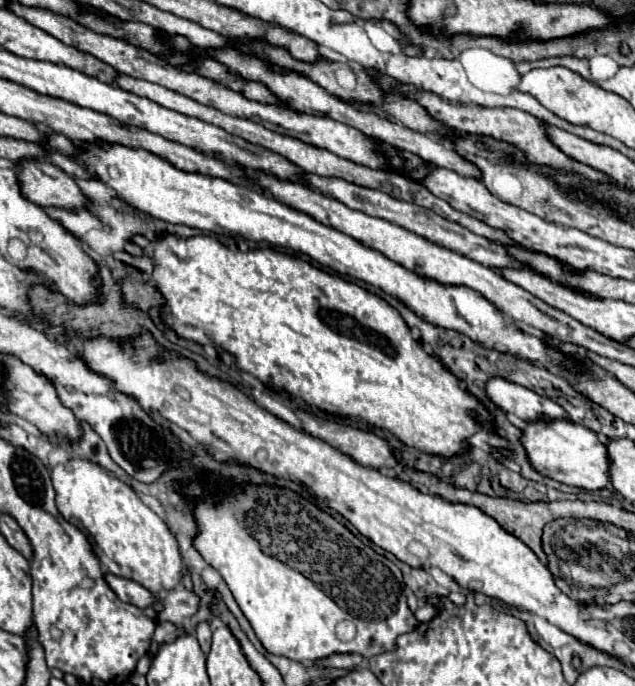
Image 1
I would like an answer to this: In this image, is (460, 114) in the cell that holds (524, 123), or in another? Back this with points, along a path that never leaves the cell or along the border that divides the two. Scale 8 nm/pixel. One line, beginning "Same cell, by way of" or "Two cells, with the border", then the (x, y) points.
Same cell, by way of (523, 124), (486, 129), (482, 120)

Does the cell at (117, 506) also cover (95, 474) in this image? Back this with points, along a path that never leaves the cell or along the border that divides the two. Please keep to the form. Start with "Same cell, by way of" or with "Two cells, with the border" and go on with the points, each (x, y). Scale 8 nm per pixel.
Same cell, by way of (101, 495)

